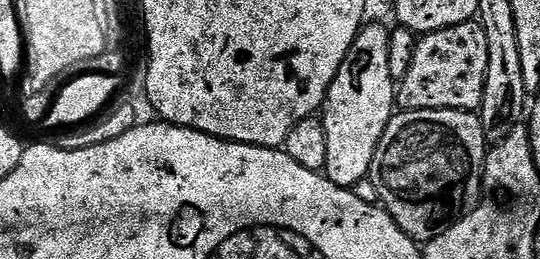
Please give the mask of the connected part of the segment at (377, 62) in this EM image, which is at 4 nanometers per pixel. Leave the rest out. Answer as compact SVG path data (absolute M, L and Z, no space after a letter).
M371 23L361 27L354 45L350 45L346 61L342 61L328 90L328 97L322 104L322 118L326 129L326 165L323 174L327 175L330 181L334 181L334 185L349 189L356 188L364 179L369 178L378 141L382 141L382 133L386 133L386 125L398 107L398 83L390 73L390 31L380 23Z

